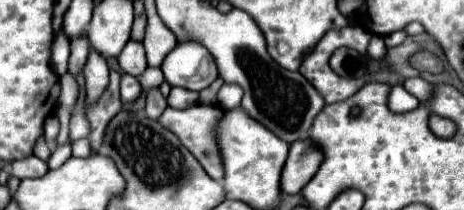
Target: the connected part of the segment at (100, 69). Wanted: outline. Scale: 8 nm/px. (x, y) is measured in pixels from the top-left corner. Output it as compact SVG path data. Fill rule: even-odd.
M91 50L89 60L83 68L83 74L85 74L85 82L87 82L87 100L85 100L85 104L91 106L93 102L99 100L99 96L103 94L103 90L109 84L109 68L107 68L105 58L97 56L97 52Z

